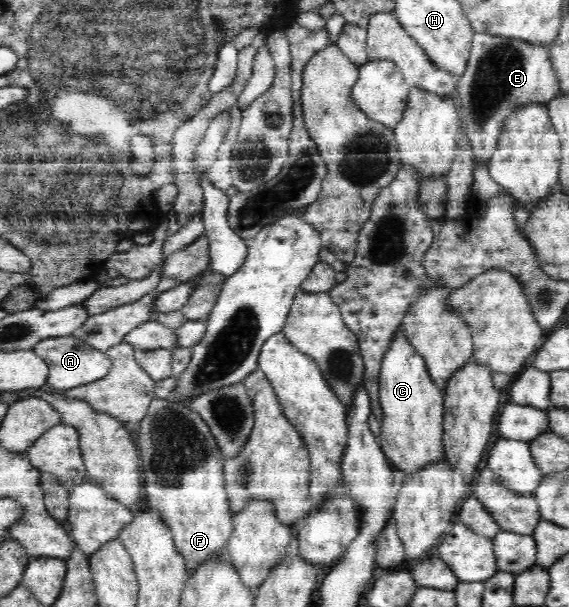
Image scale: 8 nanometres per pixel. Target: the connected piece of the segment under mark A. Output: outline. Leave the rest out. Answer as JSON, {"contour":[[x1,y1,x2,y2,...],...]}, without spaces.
{"contour":[[64,336,59,339,47,339,41,341,33,352,49,367,49,379,47,386,57,391,65,391,74,387,79,387,88,383,93,383,98,379,106,377,110,373,112,362,104,353,91,348,90,345,72,337]]}

